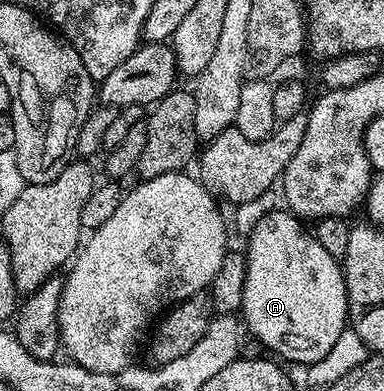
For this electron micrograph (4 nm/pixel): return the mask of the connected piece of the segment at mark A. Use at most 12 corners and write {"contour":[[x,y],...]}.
{"contour":[[286,209],[245,246],[241,317],[272,356],[321,361],[347,282]]}

